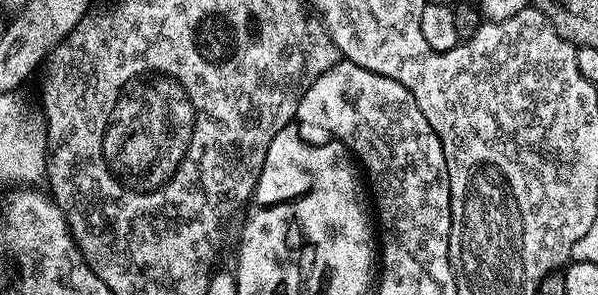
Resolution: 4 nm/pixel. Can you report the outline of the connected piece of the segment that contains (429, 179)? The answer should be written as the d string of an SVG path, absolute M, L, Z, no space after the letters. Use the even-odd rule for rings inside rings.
M341 59L332 69L325 71L325 75L321 75L321 79L317 79L309 91L305 91L299 104L298 116L328 129L331 132L328 134L334 140L342 141L357 158L369 182L373 209L381 226L379 273L385 279L399 279L403 273L411 273L409 265L429 265L429 273L439 273L439 279L449 279L453 272L449 259L452 217L445 151L441 147L441 139L433 127L429 127L429 119L421 115L421 107L417 107L410 91L385 75L377 75L365 67L357 67L357 63Z

